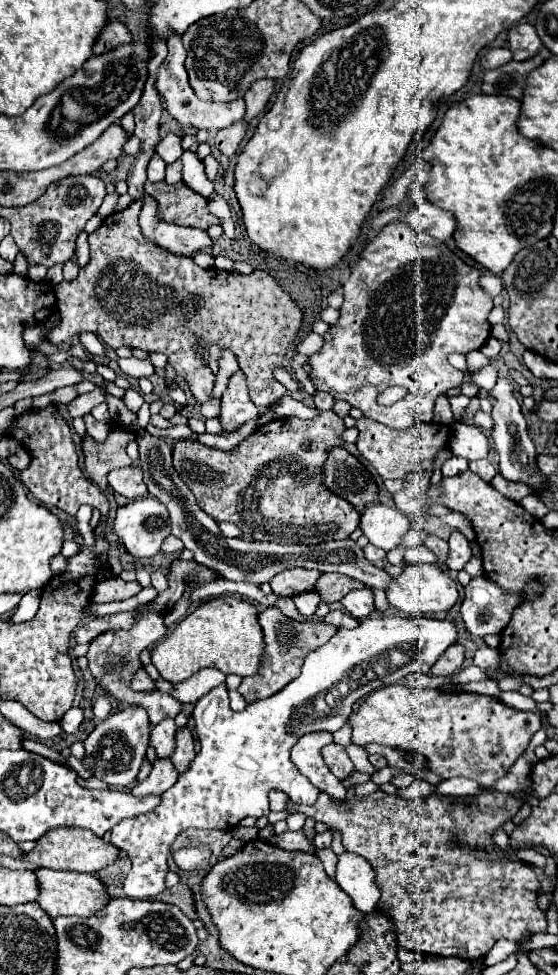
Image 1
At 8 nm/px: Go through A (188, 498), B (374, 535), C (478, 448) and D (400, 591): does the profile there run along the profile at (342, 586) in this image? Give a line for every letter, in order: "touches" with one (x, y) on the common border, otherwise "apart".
A: touches (347, 575)
B: apart
C: apart
D: apart

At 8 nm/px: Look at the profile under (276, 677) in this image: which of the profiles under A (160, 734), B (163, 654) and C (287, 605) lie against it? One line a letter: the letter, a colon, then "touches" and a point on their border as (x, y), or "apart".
A: apart
B: touches (263, 647)
C: touches (285, 614)

